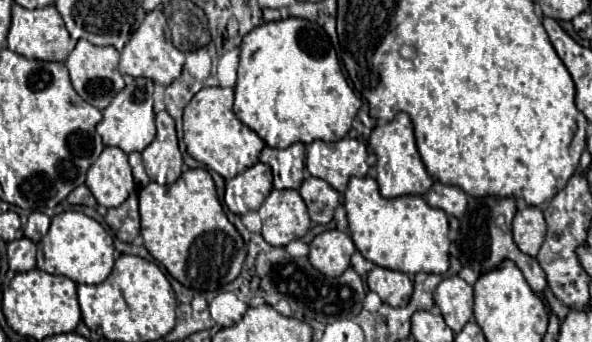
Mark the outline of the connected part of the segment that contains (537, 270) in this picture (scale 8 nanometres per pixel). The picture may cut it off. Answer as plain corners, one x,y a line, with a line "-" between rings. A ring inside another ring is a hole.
470,197
468,199
468,209
464,217
460,219
460,231
458,231
458,245
460,245
460,261
464,265
470,265
476,275
490,271
500,265
502,259
512,259
518,269
524,273
524,279
528,285
542,295
542,291
548,287
546,285
546,275
536,261
536,257
528,257
526,253
520,253
518,245
512,239
512,217
516,213
516,199
506,197

